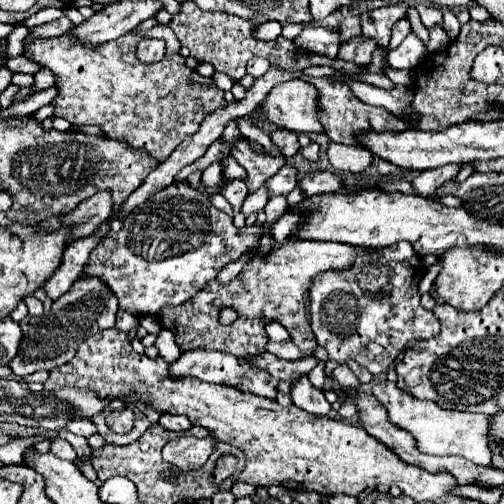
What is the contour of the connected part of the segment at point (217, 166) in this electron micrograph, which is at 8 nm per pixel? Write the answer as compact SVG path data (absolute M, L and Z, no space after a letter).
M219 161L211 163L211 165L203 171L203 175L201 175L203 183L207 183L209 187L215 187L215 183L219 183L221 177L223 177L223 175L221 175L221 163L219 163Z

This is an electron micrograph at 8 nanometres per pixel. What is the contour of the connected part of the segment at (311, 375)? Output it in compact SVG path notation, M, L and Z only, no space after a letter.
M319 362L307 375L312 385L320 390L322 390L325 381L324 368L325 363Z

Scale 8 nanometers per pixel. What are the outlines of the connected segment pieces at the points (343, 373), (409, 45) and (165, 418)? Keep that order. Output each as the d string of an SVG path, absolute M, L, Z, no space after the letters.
M337 365L337 367L333 369L333 375L335 375L335 379L337 379L339 383L343 383L343 387L355 387L355 389L361 387L359 379L355 377L355 373L353 373L347 365Z
M409 33L397 49L387 53L387 63L393 69L415 69L425 59L425 53L425 45L415 37L415 33Z
M169 413L161 415L159 425L169 429L169 431L187 431L187 429L191 429L191 421L187 417L183 417L183 415L169 415Z

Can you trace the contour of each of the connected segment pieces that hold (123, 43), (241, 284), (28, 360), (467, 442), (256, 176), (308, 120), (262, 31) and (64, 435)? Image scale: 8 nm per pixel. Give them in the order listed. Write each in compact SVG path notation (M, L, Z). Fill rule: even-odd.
M157 25L149 31L129 31L127 35L101 45L85 45L83 41L67 35L51 39L27 37L23 57L55 73L57 97L51 101L51 105L55 107L53 117L63 117L75 125L97 125L105 137L127 141L131 147L143 149L157 161L163 161L185 137L197 131L207 113L215 111L215 107L223 107L225 103L223 91L213 83L213 79L201 77L197 71L185 67L185 59L179 54L180 48L181 44L175 39L175 33L167 25ZM141 39L165 41L166 53L163 61L151 65L141 63L135 55L137 41Z
M297 239L291 243L283 243L283 245L273 247L265 255L255 253L231 283L223 285L217 279L211 279L211 283L207 283L207 287L203 287L203 291L199 291L199 295L187 299L187 303L183 303L179 307L163 307L157 315L157 321L161 323L161 327L173 329L175 341L181 347L181 351L193 351L193 349L201 347L201 349L225 351L235 357L255 357L255 355L265 353L267 351L265 325L277 321L289 331L291 341L301 351L301 357L313 357L317 343L315 343L315 337L311 335L311 325L309 325L309 315L307 315L307 287L311 283L311 277L321 275L327 269L349 269L353 265L353 261L357 259L357 255L365 255L369 251L371 249L365 249L365 247L347 247L345 243L327 243L327 241L309 241L309 239ZM225 307L233 307L237 311L237 319L231 325L219 323L219 311Z
M77 279L73 287L53 303L47 319L33 319L31 315L21 319L21 347L9 363L13 375L25 377L35 371L51 371L53 367L69 363L83 339L115 325L117 309L117 299L107 291L105 283L99 283L99 279Z
M391 381L377 383L373 387L373 395L383 403L389 413L391 423L411 431L415 441L419 443L421 451L429 455L461 455L475 465L491 465L491 449L489 449L489 431L491 431L491 417L483 413L463 413L463 411L445 411L437 403L419 401L403 391Z
M237 139L231 147L231 155L249 175L249 193L255 193L287 161L283 155L273 157L267 151L255 151L247 139Z
M293 79L279 83L261 101L261 117L269 123L295 133L323 133L317 115L315 89L311 83Z
M265 23L265 25L257 25L255 27L255 31L253 31L253 35L255 35L255 39L259 39L259 41L273 41L273 39L277 39L279 35L281 35L281 25L279 23Z
M61 429L58 432L58 436L66 441L69 441L77 456L81 457L86 463L91 464L91 447L85 437L75 435L67 429Z

